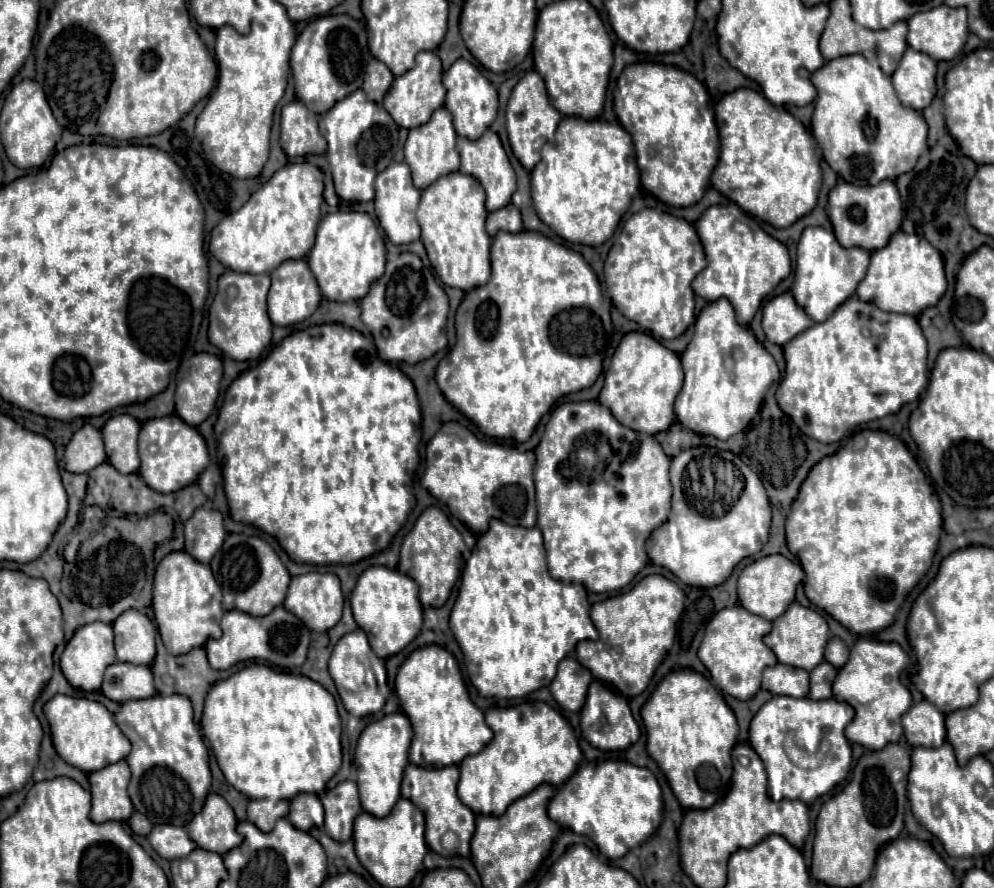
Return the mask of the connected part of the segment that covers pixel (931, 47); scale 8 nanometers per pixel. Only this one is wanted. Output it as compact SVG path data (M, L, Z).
M940 5L934 7L932 11L924 11L924 13L916 13L908 19L908 45L916 51L924 51L926 55L932 55L932 59L936 61L950 61L954 59L962 45L966 43L968 37L968 25L966 25L966 11L964 7L948 7L948 5Z

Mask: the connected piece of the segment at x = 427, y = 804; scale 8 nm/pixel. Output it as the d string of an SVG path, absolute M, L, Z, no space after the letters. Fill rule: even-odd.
M408 765L404 771L404 779L402 779L402 797L410 799L412 803L416 803L416 807L420 807L420 811L424 811L426 817L426 843L428 847L438 853L438 855L462 855L468 857L470 855L470 839L474 835L474 813L470 813L470 809L458 799L456 795L456 785L460 779L460 771L456 765L450 767L442 767L442 769L426 769L426 767L418 767L418 765ZM446 831L452 831L458 835L458 849L454 851L446 851L442 847L442 837Z

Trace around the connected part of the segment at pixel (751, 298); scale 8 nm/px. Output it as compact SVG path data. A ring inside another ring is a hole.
M736 203L728 205L712 205L702 213L702 221L698 219L696 231L706 251L706 269L702 269L692 281L692 289L696 295L706 301L726 297L734 311L736 319L742 325L748 325L758 311L762 299L774 291L774 287L790 275L790 255L788 249L768 235L748 213L744 213Z

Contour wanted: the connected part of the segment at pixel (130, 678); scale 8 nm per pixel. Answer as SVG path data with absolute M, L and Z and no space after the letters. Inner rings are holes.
M112 663L106 669L102 693L118 703L128 699L144 699L154 695L154 677L150 667L132 665L132 663Z

